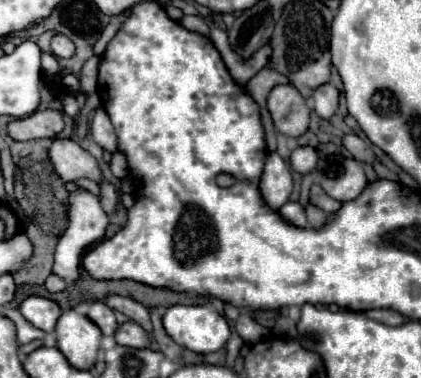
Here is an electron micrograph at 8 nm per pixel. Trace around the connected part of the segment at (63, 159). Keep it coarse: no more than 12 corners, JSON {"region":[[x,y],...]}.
{"region":[[57,138],[49,150],[65,182],[101,184],[97,160],[73,140]]}

